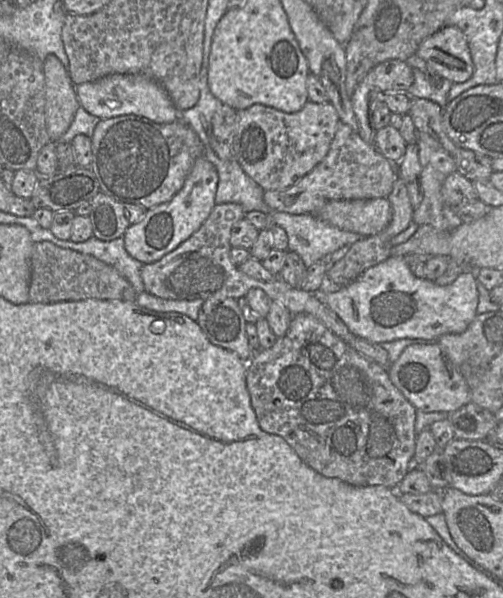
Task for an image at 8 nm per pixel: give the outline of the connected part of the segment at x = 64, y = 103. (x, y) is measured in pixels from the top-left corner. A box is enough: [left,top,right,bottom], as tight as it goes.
[43,54,80,142]

